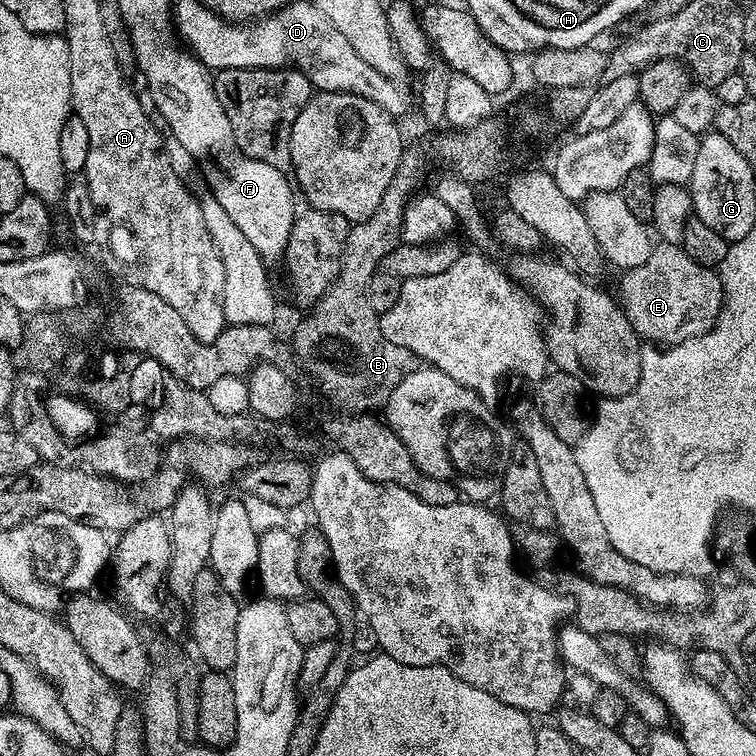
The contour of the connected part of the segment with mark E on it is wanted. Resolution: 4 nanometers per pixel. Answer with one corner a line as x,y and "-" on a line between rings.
657,243
642,266
629,268
621,276
624,277
620,280
618,303
637,336
652,346
681,344
706,334
714,326
720,307
724,304
719,271
694,262
694,258
690,258
690,254
686,254
679,244

